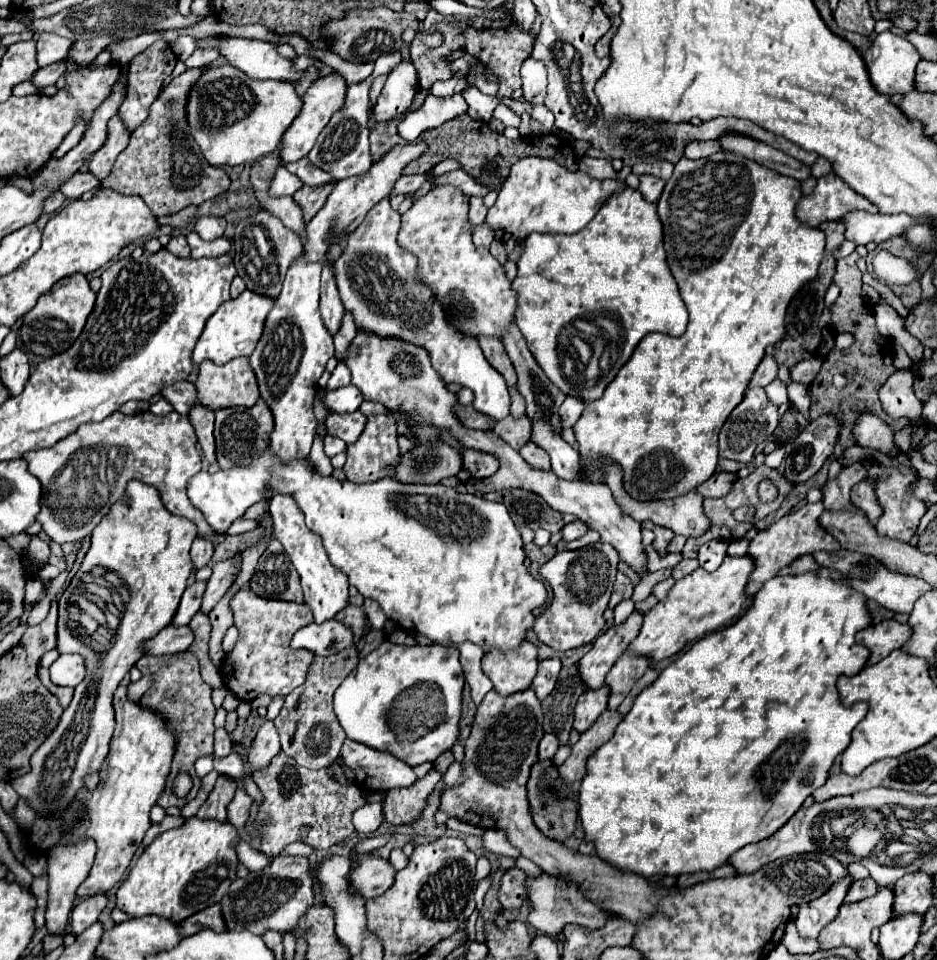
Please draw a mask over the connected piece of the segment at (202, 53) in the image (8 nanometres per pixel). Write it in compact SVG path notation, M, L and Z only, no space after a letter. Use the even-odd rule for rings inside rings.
M195 49L193 55L189 59L185 59L185 67L191 69L191 67L203 67L203 65L209 65L211 61L215 61L219 57L217 49Z

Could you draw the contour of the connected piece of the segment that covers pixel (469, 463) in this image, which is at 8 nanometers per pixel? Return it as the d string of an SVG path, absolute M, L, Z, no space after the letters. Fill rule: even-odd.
M465 449L463 467L475 479L485 479L497 471L497 457L489 457L487 453L477 453L477 449Z

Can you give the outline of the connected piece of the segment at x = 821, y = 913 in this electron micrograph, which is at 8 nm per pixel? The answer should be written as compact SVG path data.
M847 875L843 881L833 885L825 895L799 907L799 915L795 917L795 927L801 937L819 937L821 929L837 917L851 881L853 879Z

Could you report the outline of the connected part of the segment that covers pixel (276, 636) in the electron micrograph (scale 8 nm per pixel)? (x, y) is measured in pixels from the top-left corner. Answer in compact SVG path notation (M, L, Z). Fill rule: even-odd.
M239 589L233 599L231 599L231 611L235 617L235 627L239 629L239 643L235 645L233 653L227 655L227 661L221 667L221 675L223 675L223 683L229 691L233 691L235 695L239 695L239 699L243 701L253 701L257 695L267 693L271 697L275 695L287 695L291 693L295 687L303 685L309 665L313 663L313 653L307 651L297 651L297 649L289 649L289 641L293 637L293 633L297 629L301 629L303 625L313 623L313 613L309 609L309 605L301 603L297 605L295 601L273 601L273 599L261 599L257 597L253 591L245 591Z

